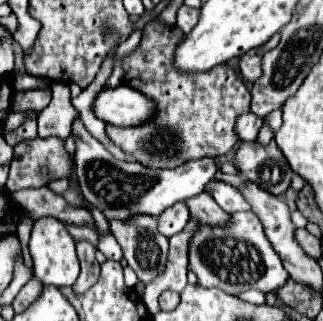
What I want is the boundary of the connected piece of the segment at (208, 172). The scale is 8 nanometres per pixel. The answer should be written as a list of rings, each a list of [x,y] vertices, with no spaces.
[[[79,115],[71,125],[71,135],[75,137],[75,173],[79,177],[79,187],[83,197],[93,203],[107,219],[127,219],[135,213],[159,215],[163,209],[177,201],[191,199],[205,191],[205,185],[215,179],[217,161],[213,157],[203,157],[197,161],[187,161],[175,169],[147,169],[137,161],[115,159],[81,123]]]

